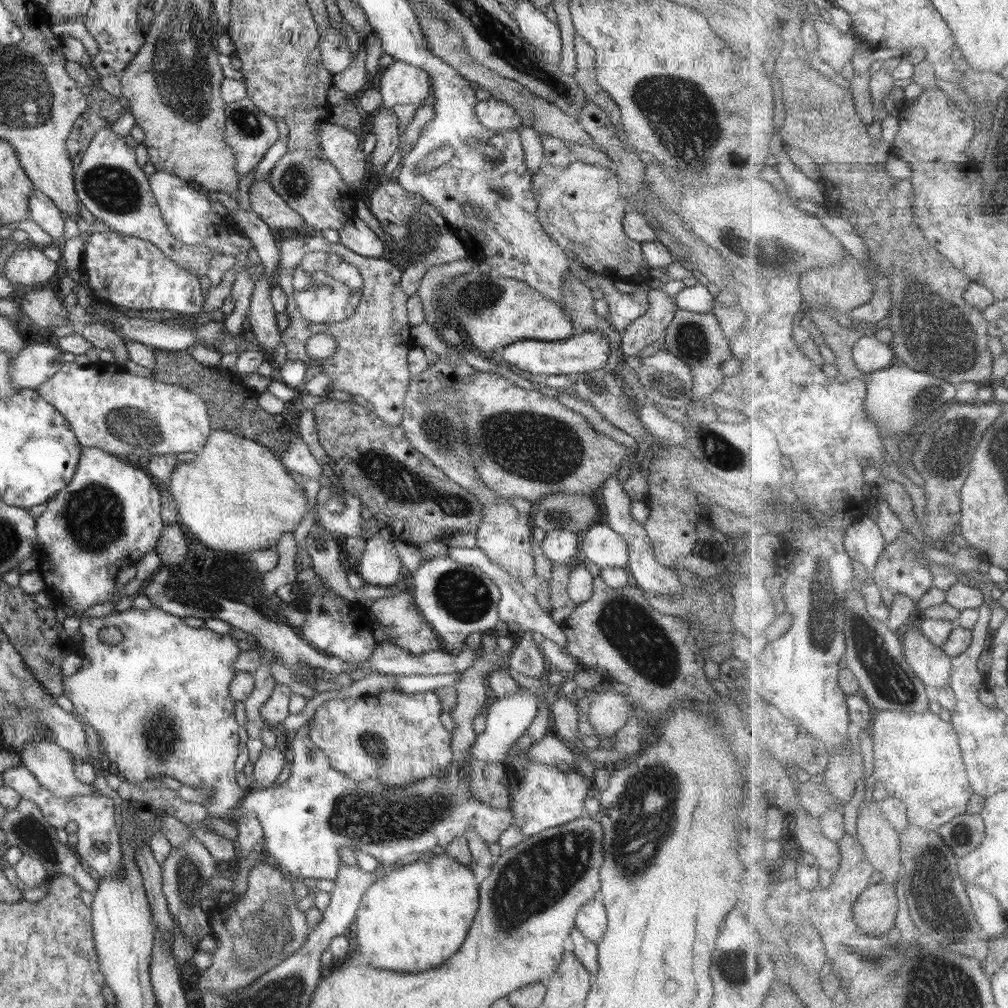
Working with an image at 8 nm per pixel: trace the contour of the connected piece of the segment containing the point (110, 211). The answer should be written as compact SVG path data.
M110 127L96 131L92 137L80 165L74 169L74 182L79 202L86 206L95 220L121 235L151 242L180 268L194 274L206 274L212 254L219 254L218 249L208 245L182 244L170 234L151 190L149 174L138 166L135 150L126 144L126 139L116 135Z

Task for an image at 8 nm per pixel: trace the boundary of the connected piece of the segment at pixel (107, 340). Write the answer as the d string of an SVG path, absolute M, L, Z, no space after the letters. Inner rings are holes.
M90 323L85 325L79 333L88 342L91 342L97 350L110 350L115 356L115 362L124 366L129 358L126 343L117 332L102 323Z

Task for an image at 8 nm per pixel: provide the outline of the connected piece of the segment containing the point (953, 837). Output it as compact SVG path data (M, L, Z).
M970 812L957 816L939 830L944 839L952 845L952 849L961 857L966 857L979 845L984 843L987 835L987 824L981 814Z

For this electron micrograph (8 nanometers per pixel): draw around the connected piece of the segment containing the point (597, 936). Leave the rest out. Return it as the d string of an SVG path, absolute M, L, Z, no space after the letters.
M599 895L580 907L575 918L575 926L590 941L598 942L602 939L607 929L607 914Z

